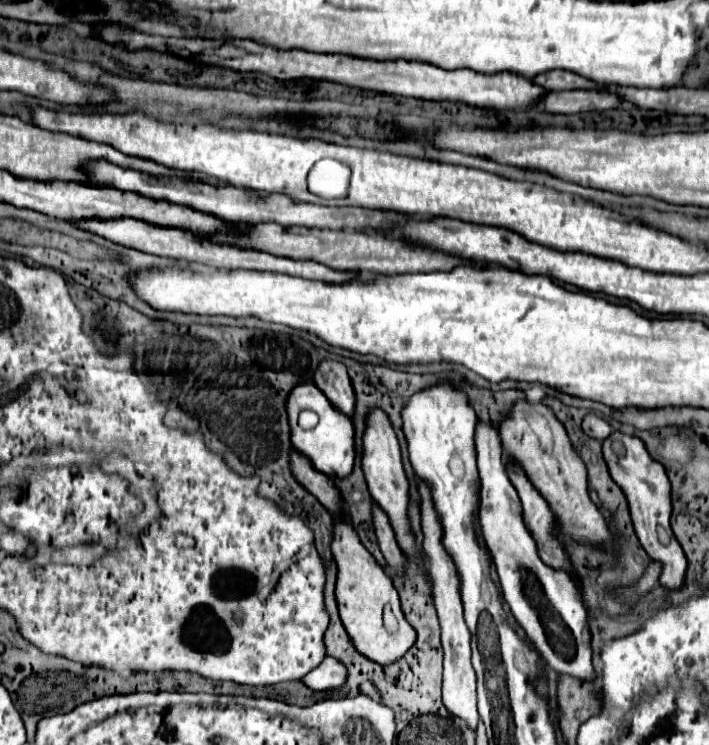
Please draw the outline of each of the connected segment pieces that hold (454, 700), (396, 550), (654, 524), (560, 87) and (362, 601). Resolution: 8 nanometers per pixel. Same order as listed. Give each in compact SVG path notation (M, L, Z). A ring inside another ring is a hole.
M418 481L420 495L422 495L422 529L424 529L424 553L428 559L428 569L432 577L432 597L434 605L438 611L440 627L442 627L442 647L444 647L444 683L442 683L442 701L444 707L466 721L470 729L476 729L480 717L476 709L478 693L476 693L476 673L470 661L470 631L466 627L466 621L462 617L462 601L460 601L460 591L458 591L458 577L456 569L452 565L452 559L448 553L444 553L444 547L440 543L442 539L442 529L438 523L438 515L434 511L434 503L428 491L428 485L424 481Z
M374 505L372 511L374 511L374 527L376 527L380 551L382 551L384 559L386 559L386 563L392 567L392 571L398 577L404 577L404 553L400 551L400 547L398 547L398 543L394 539L394 531L390 527L388 515L378 505Z
M614 431L602 443L602 449L604 449L604 459L608 463L612 479L620 485L620 489L624 489L624 495L628 497L634 529L636 529L636 535L638 535L642 547L654 561L660 561L664 565L660 583L670 589L680 587L680 581L684 581L686 555L670 529L672 501L670 501L670 481L666 477L666 469L662 467L662 463L652 459L650 453L646 451L644 443L632 435Z
M548 71L542 73L538 77L534 77L534 81L538 81L538 85L542 85L546 91L566 91L566 89L592 89L592 87L600 87L572 71Z
M334 519L334 541L332 553L338 563L338 581L336 581L336 601L340 609L340 619L354 643L354 647L368 659L380 665L390 665L400 661L408 649L416 643L416 631L406 621L398 591L392 585L392 579L384 573L384 569L376 563L370 551L360 543L358 535L350 527L346 519ZM390 605L394 615L394 623L390 627L384 625L384 609Z

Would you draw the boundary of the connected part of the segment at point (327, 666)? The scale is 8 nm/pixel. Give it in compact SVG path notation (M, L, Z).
M326 657L316 667L316 671L308 673L308 677L302 677L302 681L314 691L328 691L328 689L342 687L346 679L348 679L348 669L336 657Z

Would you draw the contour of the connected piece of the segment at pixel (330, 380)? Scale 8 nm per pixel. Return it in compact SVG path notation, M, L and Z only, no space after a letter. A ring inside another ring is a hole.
M324 361L314 373L314 383L318 389L324 391L324 395L336 405L338 411L342 411L346 417L354 415L356 397L350 383L350 377L346 373L346 367L336 361Z

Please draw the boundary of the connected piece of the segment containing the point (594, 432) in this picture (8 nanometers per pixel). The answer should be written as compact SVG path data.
M592 413L584 417L582 429L584 429L588 435L592 435L594 439L598 439L598 441L604 441L606 435L612 433L612 427L608 425L608 421L604 421L604 419L600 419L600 417L592 415Z

